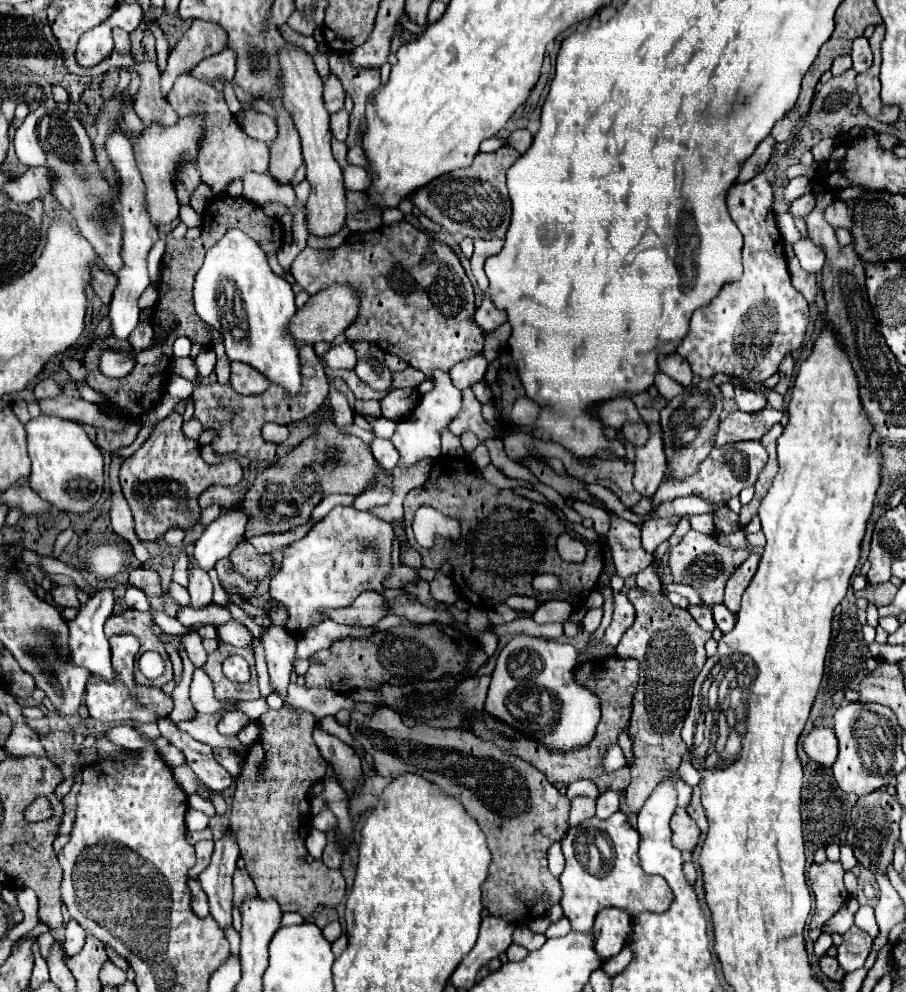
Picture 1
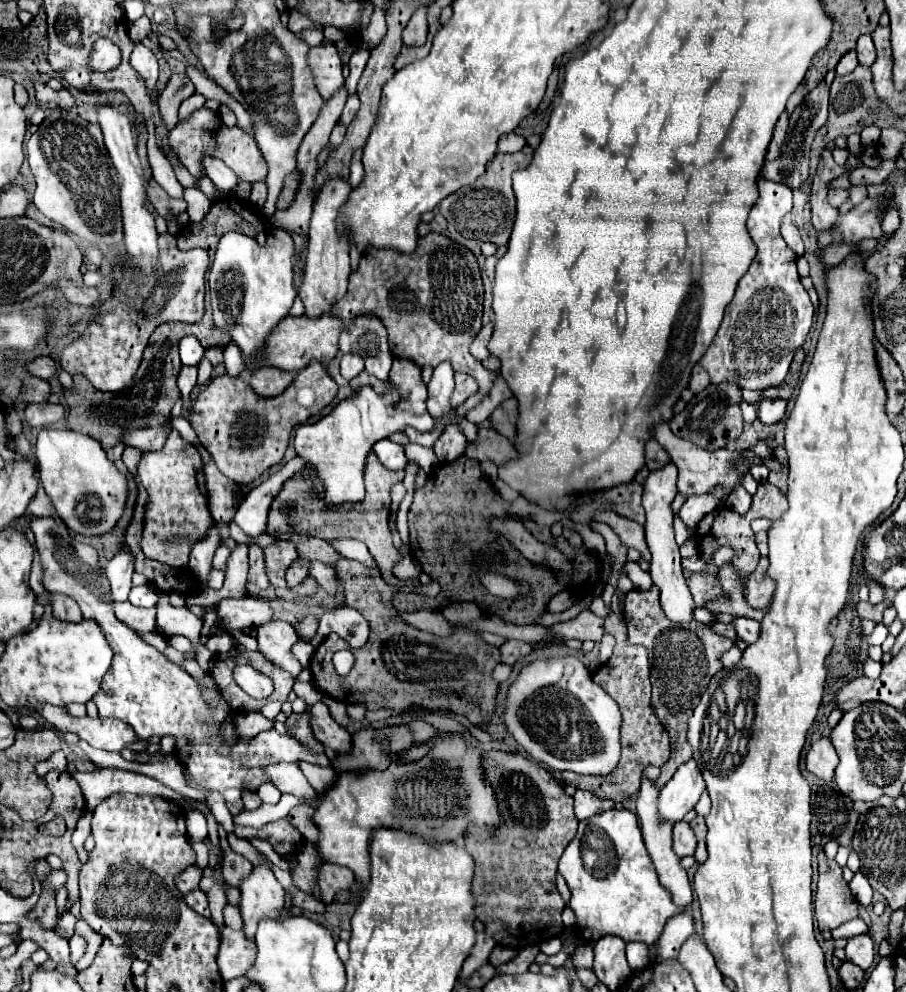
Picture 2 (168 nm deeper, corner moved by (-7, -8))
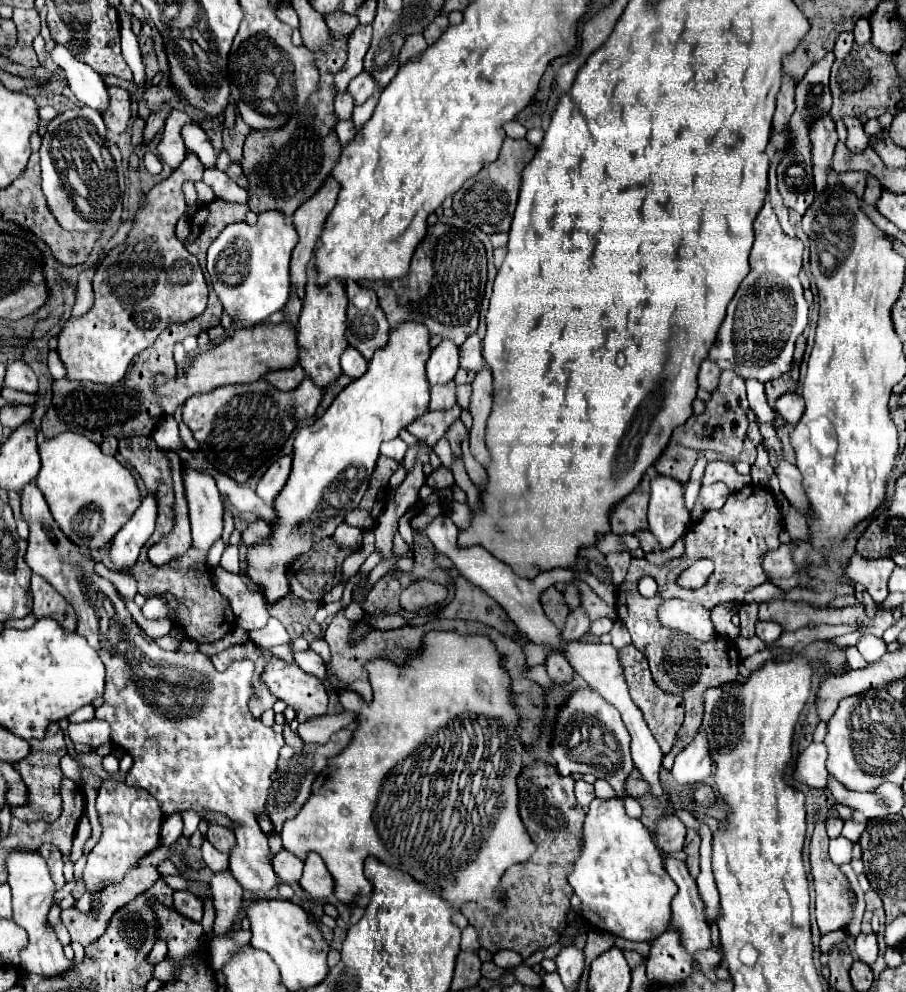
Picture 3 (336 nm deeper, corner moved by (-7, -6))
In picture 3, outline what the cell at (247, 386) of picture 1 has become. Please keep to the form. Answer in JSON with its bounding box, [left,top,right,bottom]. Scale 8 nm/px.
[265,364,305,390]

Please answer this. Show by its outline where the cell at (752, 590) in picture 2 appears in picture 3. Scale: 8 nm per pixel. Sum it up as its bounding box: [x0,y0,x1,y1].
[763,542,797,580]

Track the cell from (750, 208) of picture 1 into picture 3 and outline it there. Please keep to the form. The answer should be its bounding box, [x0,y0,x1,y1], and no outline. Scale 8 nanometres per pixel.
[709,202,809,382]

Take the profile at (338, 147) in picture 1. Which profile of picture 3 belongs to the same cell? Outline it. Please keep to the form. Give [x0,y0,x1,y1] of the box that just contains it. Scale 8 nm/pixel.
[335,92,353,120]

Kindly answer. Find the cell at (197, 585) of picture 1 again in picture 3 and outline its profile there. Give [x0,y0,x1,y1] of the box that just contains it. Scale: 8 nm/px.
[183,462,223,550]

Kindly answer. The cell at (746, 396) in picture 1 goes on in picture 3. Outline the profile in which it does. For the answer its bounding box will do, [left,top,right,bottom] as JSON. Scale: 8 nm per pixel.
[775,394,803,426]

